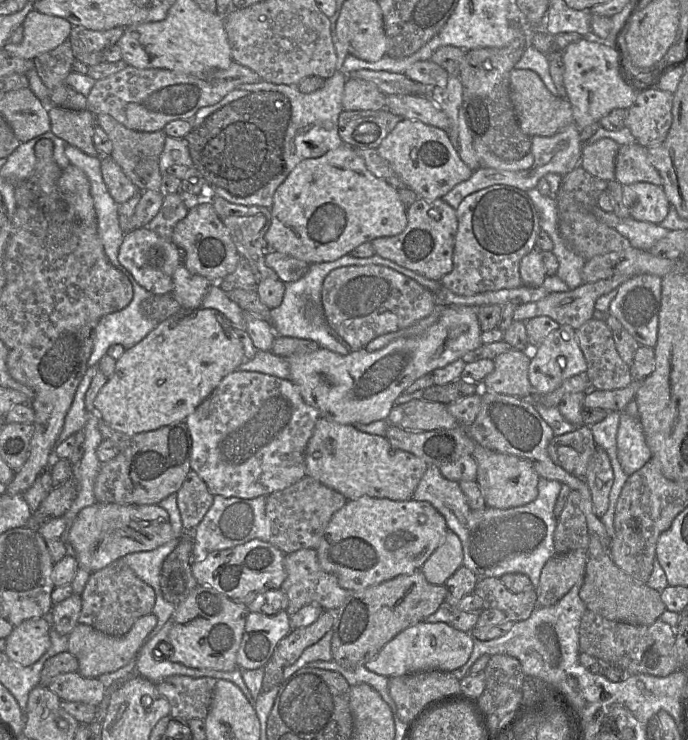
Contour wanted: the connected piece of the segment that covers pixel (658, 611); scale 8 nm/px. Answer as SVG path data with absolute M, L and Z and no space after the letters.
M590 535L586 571L579 596L587 610L608 620L638 626L653 624L666 610L659 592L636 581L614 564L607 544L603 544L597 535Z

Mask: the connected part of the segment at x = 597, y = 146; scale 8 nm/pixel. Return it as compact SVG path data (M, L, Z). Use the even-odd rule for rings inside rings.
M609 138L586 145L581 150L580 167L607 182L615 180L615 160L619 146Z

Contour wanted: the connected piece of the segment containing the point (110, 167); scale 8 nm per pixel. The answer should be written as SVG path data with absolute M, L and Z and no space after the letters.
M102 156L101 171L110 195L118 204L126 202L139 191L110 156Z

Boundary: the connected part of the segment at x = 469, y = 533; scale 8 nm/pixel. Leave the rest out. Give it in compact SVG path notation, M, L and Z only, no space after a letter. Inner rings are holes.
M429 466L414 491L412 499L427 501L445 518L447 527L460 539L463 563L477 579L500 578L507 573L522 573L536 588L545 563L555 554L554 531L557 517L553 509L563 484L556 480L540 478L537 498L523 506L482 510L470 508L466 496L456 481L443 477L436 466Z

